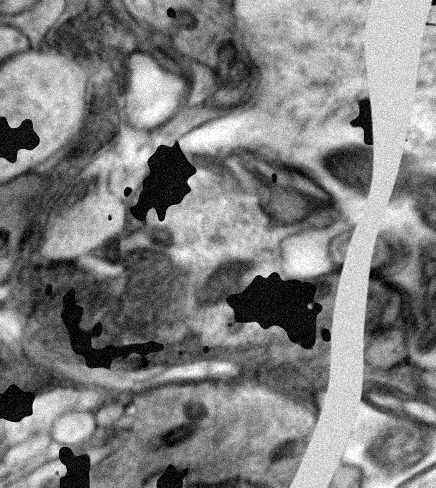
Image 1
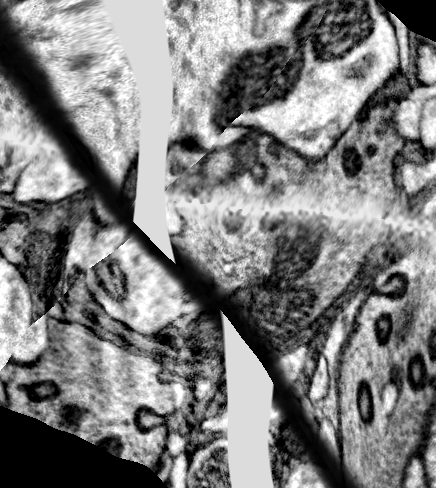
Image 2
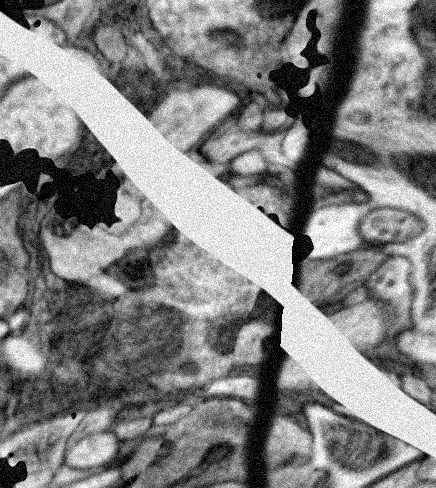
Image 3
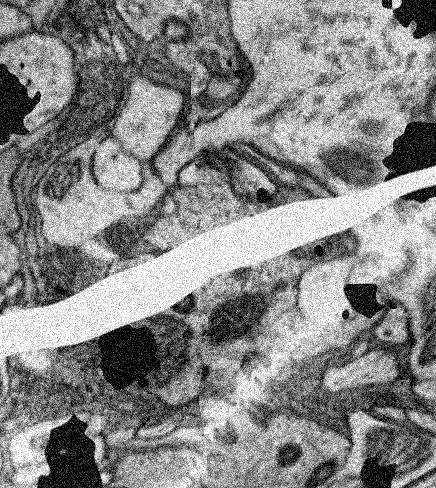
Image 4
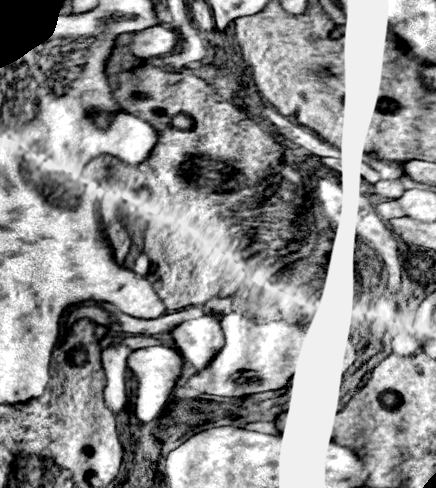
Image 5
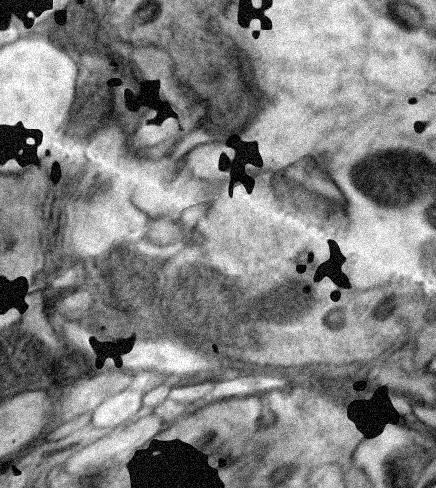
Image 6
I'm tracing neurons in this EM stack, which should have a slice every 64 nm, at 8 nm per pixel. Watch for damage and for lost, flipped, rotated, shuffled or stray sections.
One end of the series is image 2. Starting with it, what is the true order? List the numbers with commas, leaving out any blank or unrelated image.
2, 6, 5, 1, 4, 3

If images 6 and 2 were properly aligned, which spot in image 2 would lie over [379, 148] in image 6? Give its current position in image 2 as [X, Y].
[212, 89]

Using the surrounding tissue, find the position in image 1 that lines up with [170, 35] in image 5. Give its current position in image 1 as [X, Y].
[390, 359]

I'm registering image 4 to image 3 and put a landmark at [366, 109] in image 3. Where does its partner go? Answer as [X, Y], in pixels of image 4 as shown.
[365, 114]

